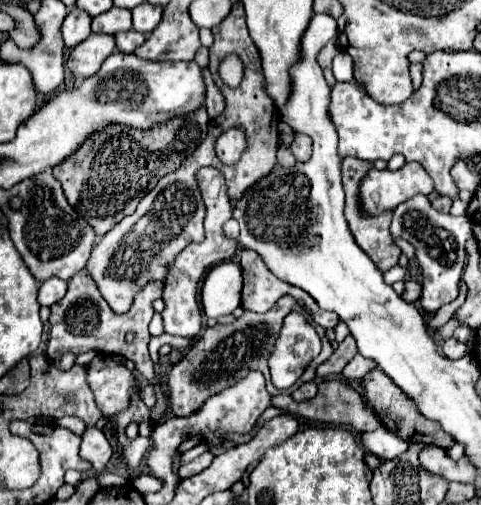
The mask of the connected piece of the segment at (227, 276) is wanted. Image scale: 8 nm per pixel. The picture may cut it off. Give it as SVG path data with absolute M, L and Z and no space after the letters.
M236 262L216 264L204 278L202 284L202 310L208 318L220 318L232 314L240 306L242 292L242 270Z

